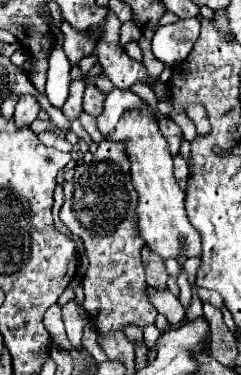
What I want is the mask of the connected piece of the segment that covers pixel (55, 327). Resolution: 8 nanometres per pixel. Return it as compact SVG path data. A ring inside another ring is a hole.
M58 304L50 306L48 312L44 315L43 322L46 328L48 328L50 336L54 338L56 346L58 346L58 348L66 348L66 350L72 352L72 346L70 346L70 342L68 342L68 338L66 338L66 332L64 332L64 328L62 328L61 306Z

